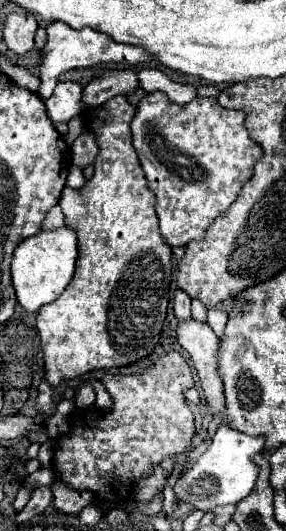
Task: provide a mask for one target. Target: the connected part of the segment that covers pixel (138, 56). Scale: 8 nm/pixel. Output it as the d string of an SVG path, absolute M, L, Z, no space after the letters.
M53 21L47 27L47 45L41 51L41 57L45 59L39 67L39 78L41 80L39 93L43 100L47 101L53 95L53 89L57 85L57 77L65 71L77 69L77 67L93 67L99 63L123 63L123 65L137 65L143 61L151 61L153 57L145 53L145 49L137 49L133 45L117 45L109 35L99 33L95 29L83 27L73 29L61 21Z

